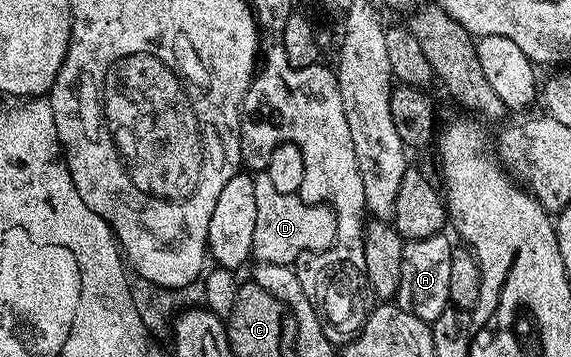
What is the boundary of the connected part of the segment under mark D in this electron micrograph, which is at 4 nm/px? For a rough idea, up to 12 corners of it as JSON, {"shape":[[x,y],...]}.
{"shape":[[253,175],[253,257],[289,266],[338,235],[333,216]]}

